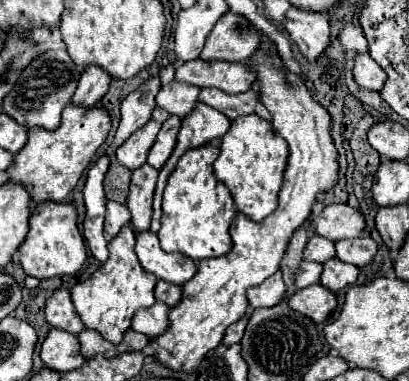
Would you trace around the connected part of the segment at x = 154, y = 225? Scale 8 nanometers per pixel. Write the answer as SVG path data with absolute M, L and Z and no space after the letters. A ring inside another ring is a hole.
M201 101L193 107L193 111L189 115L183 117L181 123L181 131L177 137L177 145L171 153L171 157L165 161L165 167L161 167L159 171L159 179L157 179L157 189L155 189L155 201L153 201L153 219L151 219L151 233L159 231L159 219L161 219L161 197L163 197L163 187L171 175L171 171L175 169L175 163L179 161L179 157L195 147L201 147L213 139L219 139L227 133L231 125L231 119L219 111L215 111L209 105L203 105Z

